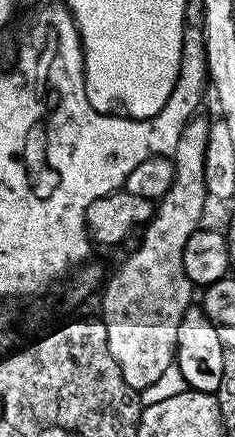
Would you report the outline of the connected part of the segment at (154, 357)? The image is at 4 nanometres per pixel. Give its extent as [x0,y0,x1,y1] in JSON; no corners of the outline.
[101,115,212,391]

